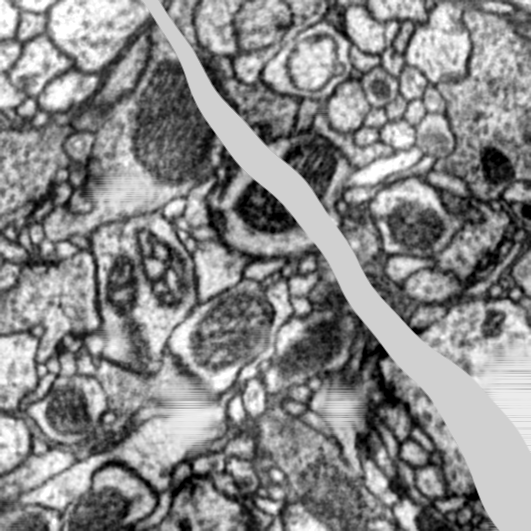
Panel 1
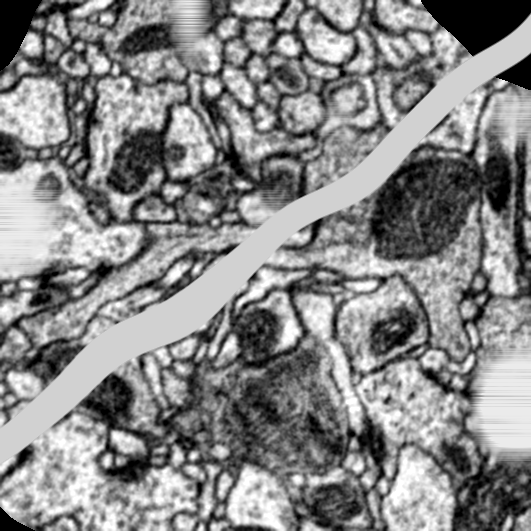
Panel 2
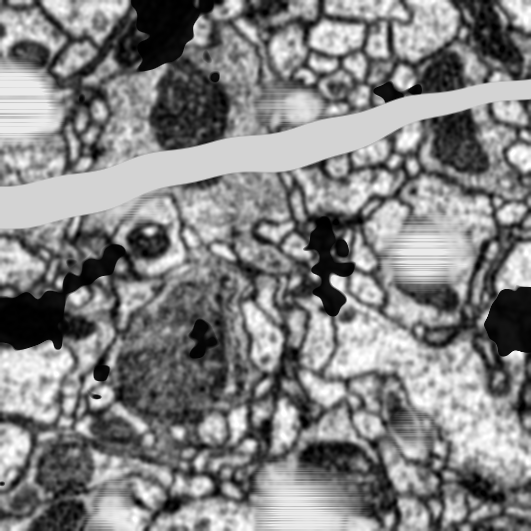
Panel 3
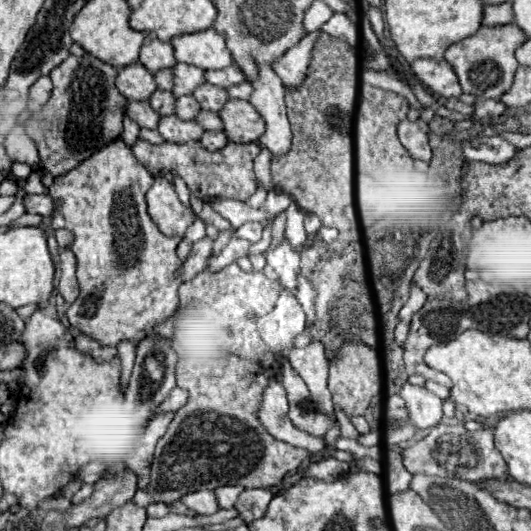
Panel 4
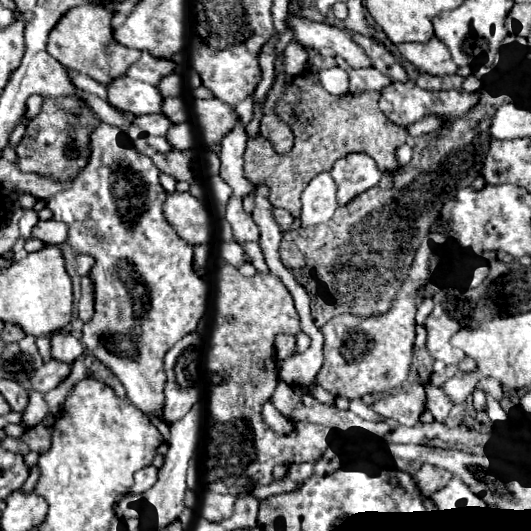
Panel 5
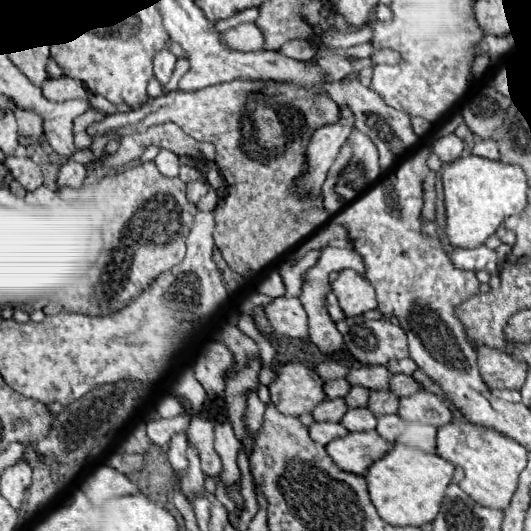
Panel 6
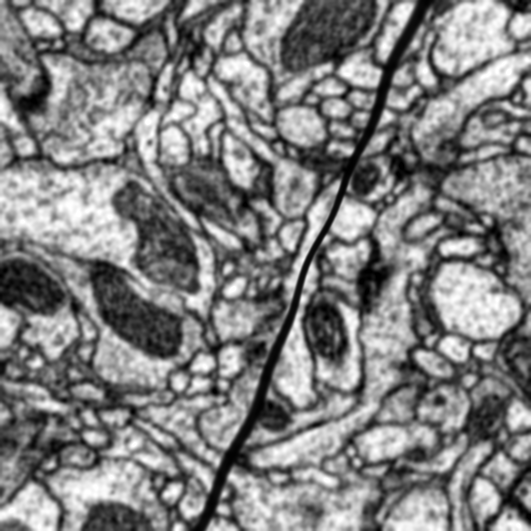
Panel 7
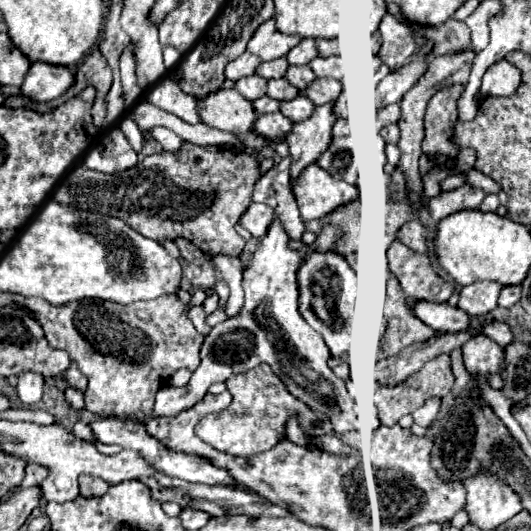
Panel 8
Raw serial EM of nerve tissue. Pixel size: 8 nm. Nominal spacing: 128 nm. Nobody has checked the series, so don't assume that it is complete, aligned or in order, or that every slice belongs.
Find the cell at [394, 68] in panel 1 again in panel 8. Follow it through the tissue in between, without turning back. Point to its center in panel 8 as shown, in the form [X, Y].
[277, 69]

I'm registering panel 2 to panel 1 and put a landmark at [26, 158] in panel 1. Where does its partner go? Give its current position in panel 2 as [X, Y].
[522, 309]

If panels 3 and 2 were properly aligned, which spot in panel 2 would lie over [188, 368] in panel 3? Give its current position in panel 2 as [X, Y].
[289, 402]

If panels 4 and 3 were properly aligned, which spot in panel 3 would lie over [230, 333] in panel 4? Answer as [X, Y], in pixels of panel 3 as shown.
[310, 344]

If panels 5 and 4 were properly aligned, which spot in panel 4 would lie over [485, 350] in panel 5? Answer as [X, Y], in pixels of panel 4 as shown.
[467, 376]

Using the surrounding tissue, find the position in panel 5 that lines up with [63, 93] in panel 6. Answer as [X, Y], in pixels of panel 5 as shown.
[435, 475]

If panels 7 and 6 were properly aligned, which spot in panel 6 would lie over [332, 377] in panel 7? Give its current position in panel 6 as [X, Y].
[346, 157]

